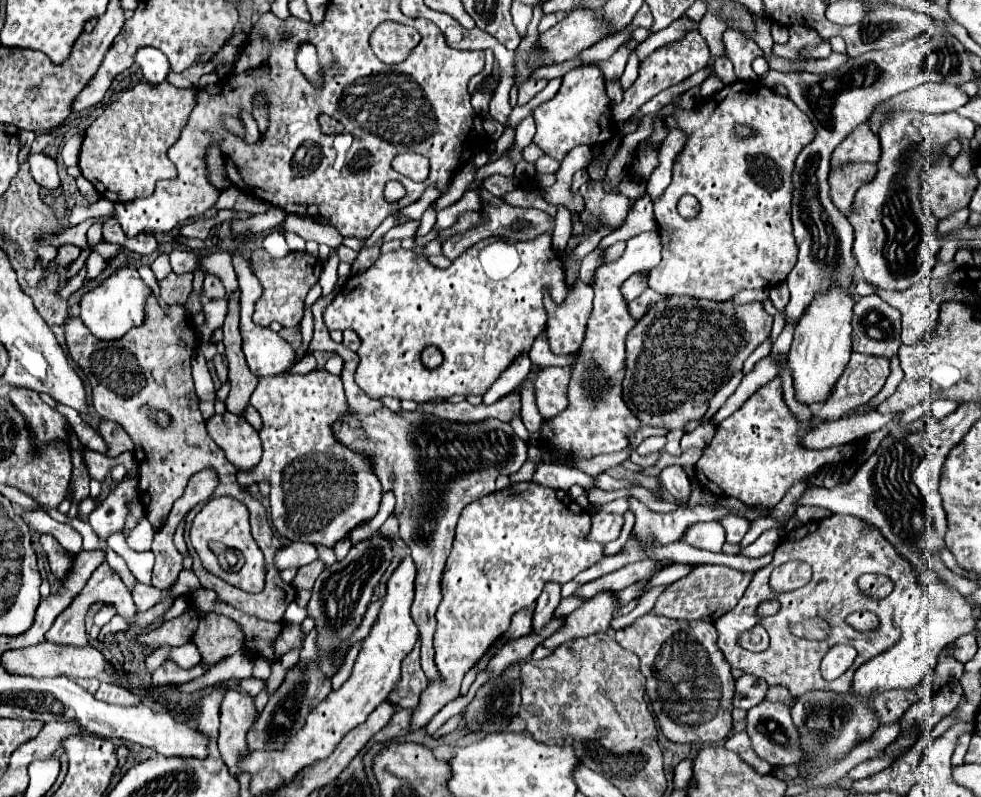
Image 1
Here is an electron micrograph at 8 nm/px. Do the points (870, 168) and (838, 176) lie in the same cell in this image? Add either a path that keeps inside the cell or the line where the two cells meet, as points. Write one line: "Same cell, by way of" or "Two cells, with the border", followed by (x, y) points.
Same cell, by way of (853, 176)

